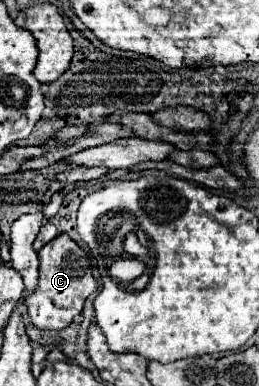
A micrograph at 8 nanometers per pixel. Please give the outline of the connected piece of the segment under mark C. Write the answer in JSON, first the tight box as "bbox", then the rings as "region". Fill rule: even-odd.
{"bbox":[24,233,98,329],"region":[[[64,233],[46,243],[38,251],[38,259],[40,259],[38,285],[24,299],[24,305],[28,309],[32,325],[36,325],[38,329],[64,329],[72,323],[76,315],[80,315],[86,297],[94,293],[98,287],[90,271],[90,261],[86,253]]]}

